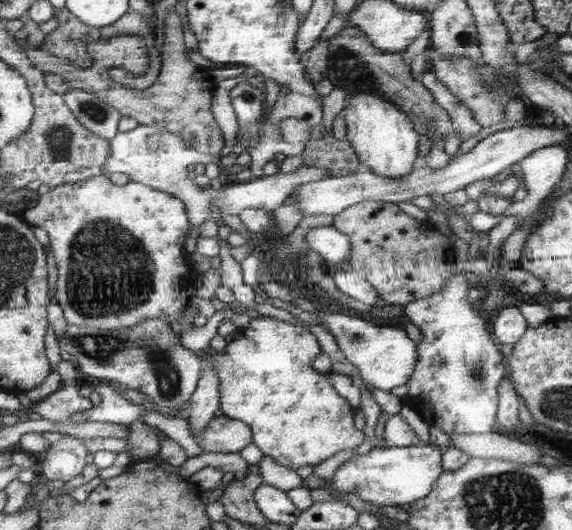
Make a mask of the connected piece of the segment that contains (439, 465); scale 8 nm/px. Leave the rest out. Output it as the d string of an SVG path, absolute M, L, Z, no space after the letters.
M424 444L412 447L373 448L366 455L356 456L341 464L332 478L327 481L327 488L313 488L314 503L342 501L335 496L335 491L353 493L363 501L378 505L399 506L425 499L441 477L443 470L444 449Z

